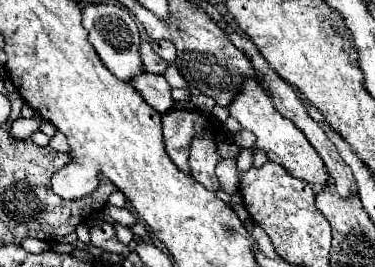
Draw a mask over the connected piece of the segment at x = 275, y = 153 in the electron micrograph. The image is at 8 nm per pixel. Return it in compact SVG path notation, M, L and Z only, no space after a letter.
M247 79L245 83L247 85L243 85L243 91L239 93L239 97L235 97L235 101L231 103L229 115L235 117L243 129L249 129L257 137L255 149L263 151L271 161L283 165L293 177L299 177L307 185L315 185L315 191L325 189L329 185L327 167L323 165L323 159L319 157L319 153L315 153L307 137L301 133L301 129L295 129L295 125L291 125L291 121L287 121L275 109L271 97L261 89L261 85L257 85L253 79L251 81Z

